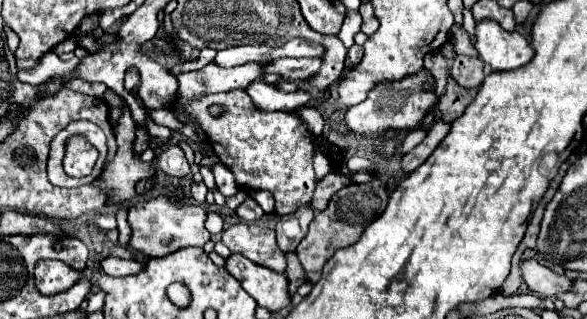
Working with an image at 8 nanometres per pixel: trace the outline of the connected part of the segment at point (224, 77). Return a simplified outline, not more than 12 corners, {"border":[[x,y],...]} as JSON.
{"border":[[266,62],[236,68],[206,64],[180,74],[178,98],[172,104],[180,122],[204,134],[184,108],[208,94],[244,90]]}

